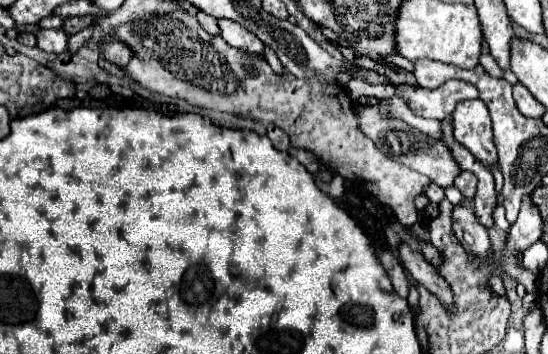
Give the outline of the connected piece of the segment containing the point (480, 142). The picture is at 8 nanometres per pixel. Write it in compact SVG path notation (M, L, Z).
M480 99L462 101L452 113L454 139L464 145L486 169L496 167L496 145L492 141L492 123L488 109Z

